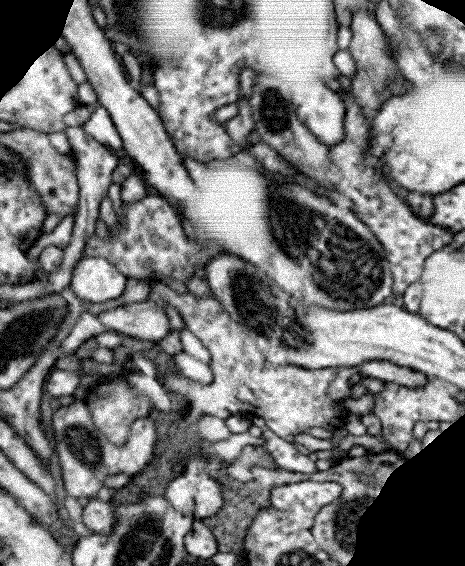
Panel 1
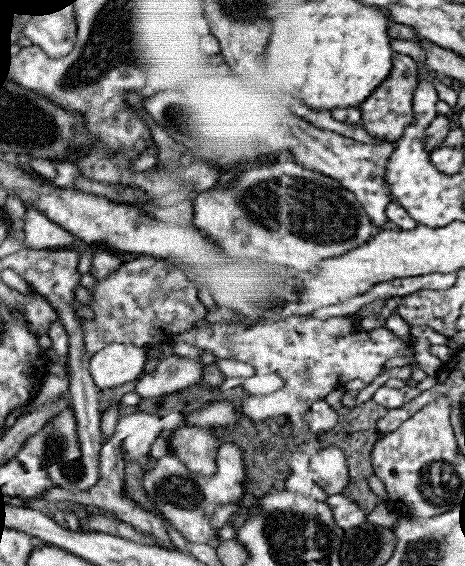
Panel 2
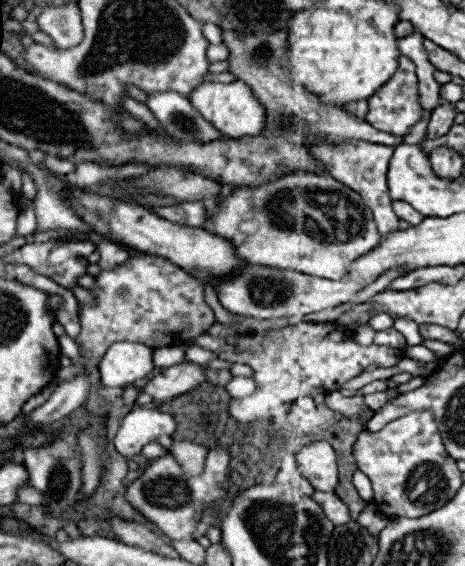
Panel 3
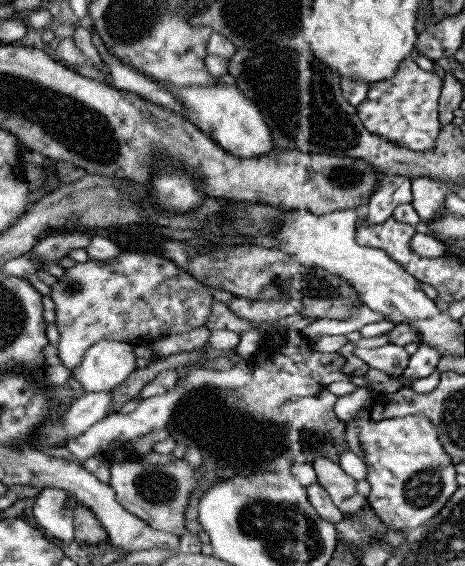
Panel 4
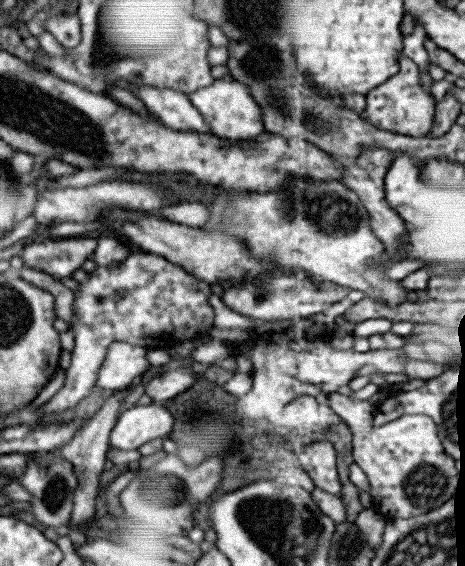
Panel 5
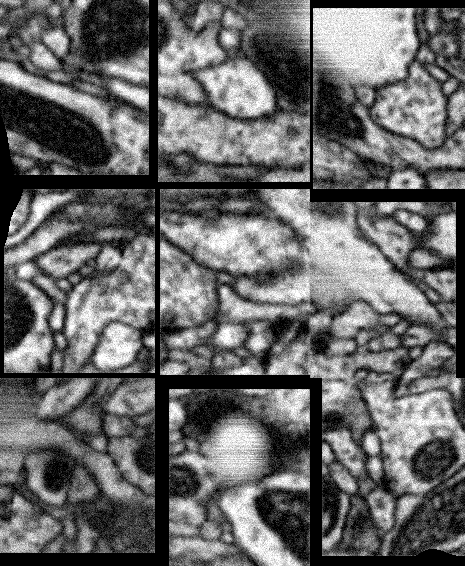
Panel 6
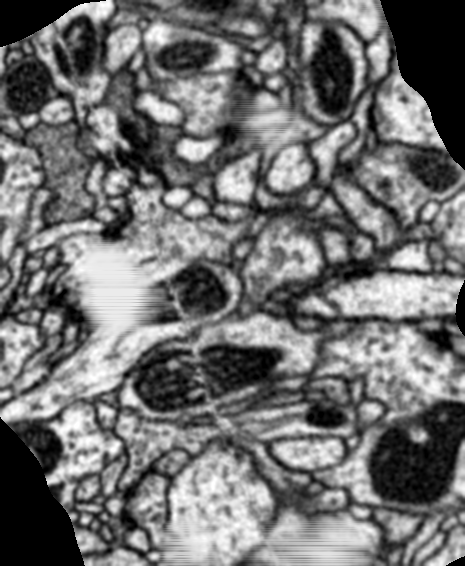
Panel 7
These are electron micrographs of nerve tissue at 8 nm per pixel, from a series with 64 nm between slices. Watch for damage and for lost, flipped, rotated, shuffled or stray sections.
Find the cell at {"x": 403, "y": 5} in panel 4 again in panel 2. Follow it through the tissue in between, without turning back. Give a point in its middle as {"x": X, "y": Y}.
{"x": 328, "y": 53}

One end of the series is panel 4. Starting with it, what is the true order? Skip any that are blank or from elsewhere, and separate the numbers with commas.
4, 6, 5, 3, 2, 1, 7

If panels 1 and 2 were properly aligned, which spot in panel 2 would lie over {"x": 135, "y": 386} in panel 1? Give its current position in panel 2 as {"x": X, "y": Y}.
{"x": 198, "y": 420}

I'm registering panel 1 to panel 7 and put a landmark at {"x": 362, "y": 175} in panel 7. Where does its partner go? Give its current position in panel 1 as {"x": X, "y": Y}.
{"x": 72, "y": 216}

